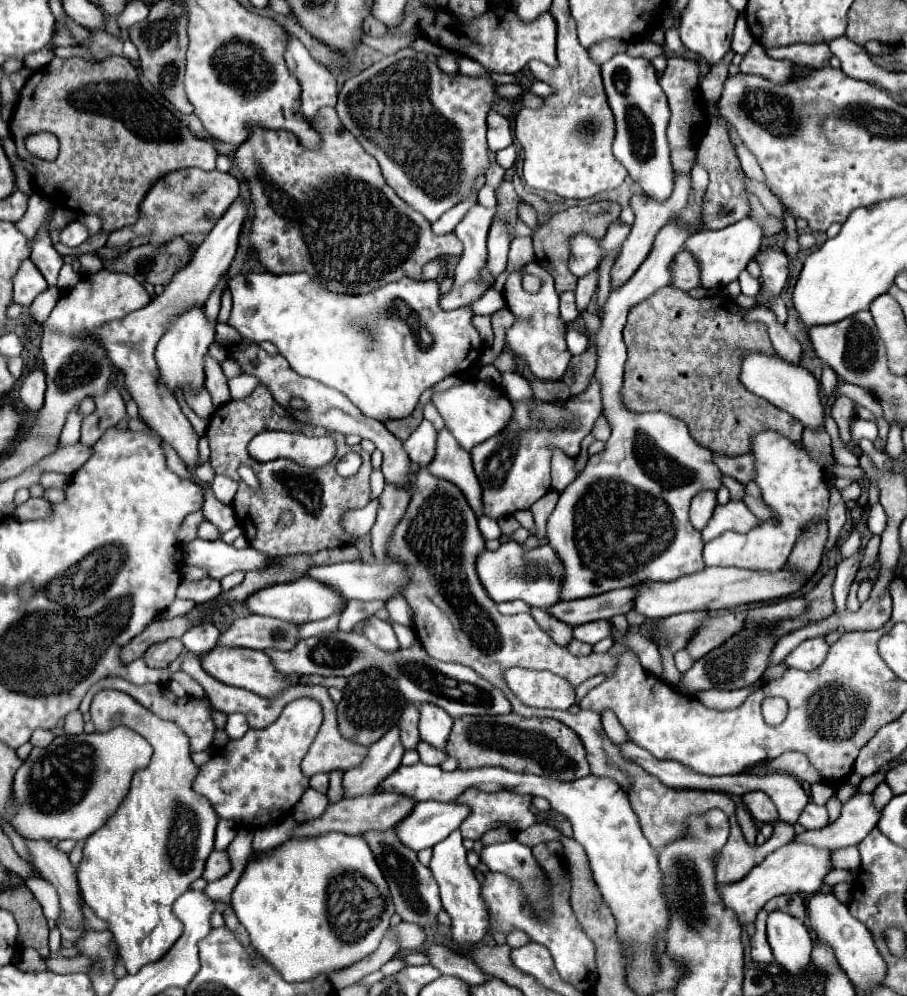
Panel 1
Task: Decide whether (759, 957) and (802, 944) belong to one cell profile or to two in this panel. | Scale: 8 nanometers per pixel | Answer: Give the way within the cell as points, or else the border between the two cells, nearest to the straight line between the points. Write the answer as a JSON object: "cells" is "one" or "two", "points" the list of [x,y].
{"cells":"two","points":[[769,912],[766,929],[768,943],[772,948],[773,956],[775,959],[774,963]]}

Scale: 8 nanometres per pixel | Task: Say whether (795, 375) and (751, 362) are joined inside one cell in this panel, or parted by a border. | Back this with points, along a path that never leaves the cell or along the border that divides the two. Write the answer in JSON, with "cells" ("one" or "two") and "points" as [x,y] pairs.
{"cells":"one","points":[[773,371]]}

